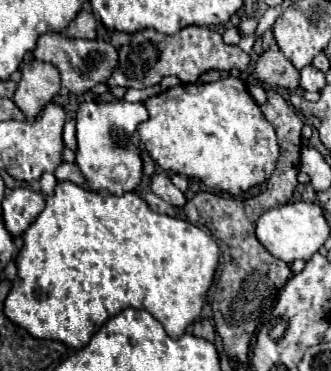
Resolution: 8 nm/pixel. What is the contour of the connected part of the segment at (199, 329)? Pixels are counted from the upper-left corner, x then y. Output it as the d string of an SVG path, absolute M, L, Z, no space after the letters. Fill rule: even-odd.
M196 320L192 324L192 334L198 336L198 338L204 338L208 342L214 342L214 336L216 336L216 330L212 326L210 320Z

